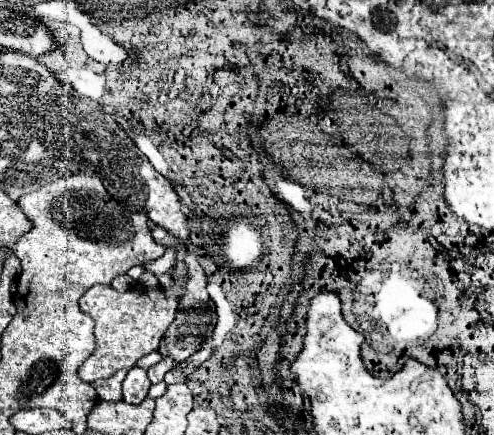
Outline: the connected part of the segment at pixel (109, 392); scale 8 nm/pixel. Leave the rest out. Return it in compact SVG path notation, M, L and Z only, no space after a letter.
M117 371L117 373L111 375L109 379L103 379L103 381L93 383L95 389L97 389L99 399L105 399L105 401L119 401L119 399L121 399L121 381L123 381L125 373L127 373L127 371Z

